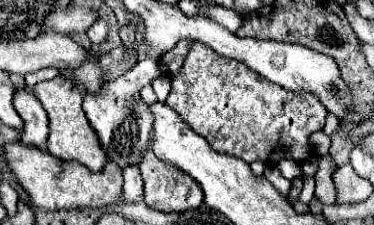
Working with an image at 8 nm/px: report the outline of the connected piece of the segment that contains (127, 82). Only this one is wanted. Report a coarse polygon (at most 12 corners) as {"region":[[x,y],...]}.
{"region":[[147,58],[87,92],[83,112],[107,158],[139,164],[151,136]]}

